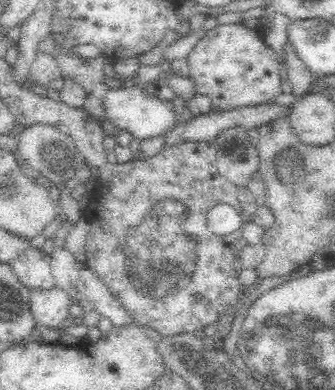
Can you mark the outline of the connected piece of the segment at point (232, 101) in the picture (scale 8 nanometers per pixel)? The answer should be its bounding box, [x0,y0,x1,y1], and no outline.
[186,19,283,110]

